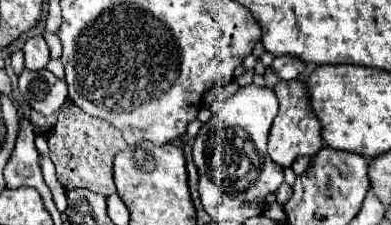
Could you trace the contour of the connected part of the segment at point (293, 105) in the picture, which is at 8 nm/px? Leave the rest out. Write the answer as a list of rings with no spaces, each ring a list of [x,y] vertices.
[[[280,80],[274,86],[274,92],[280,102],[280,112],[270,130],[268,154],[276,164],[280,164],[282,168],[288,168],[298,156],[314,156],[322,148],[320,120],[312,112],[310,92],[306,90],[306,84],[302,80]]]

